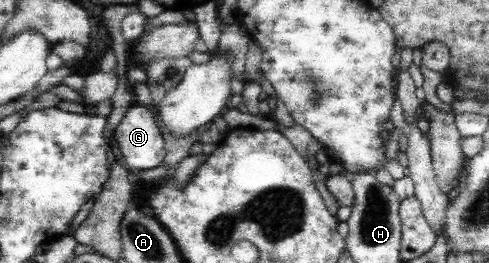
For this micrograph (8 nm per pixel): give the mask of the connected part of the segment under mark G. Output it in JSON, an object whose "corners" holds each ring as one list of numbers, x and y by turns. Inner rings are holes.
{"corners":[[134,101,109,143,121,151,128,170,149,170,161,166,165,159,162,131,154,112]]}

